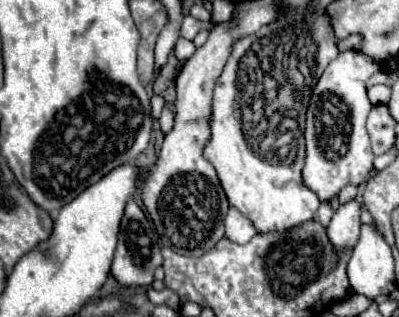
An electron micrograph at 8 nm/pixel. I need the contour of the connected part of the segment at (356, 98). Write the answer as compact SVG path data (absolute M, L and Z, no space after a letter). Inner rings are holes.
M345 51L327 65L313 89L305 125L307 155L303 181L319 195L321 201L333 201L345 185L365 183L369 171L373 169L373 153L365 129L365 119L373 105L367 97L365 81L379 69L381 65L377 65L371 57L365 57L365 53Z

